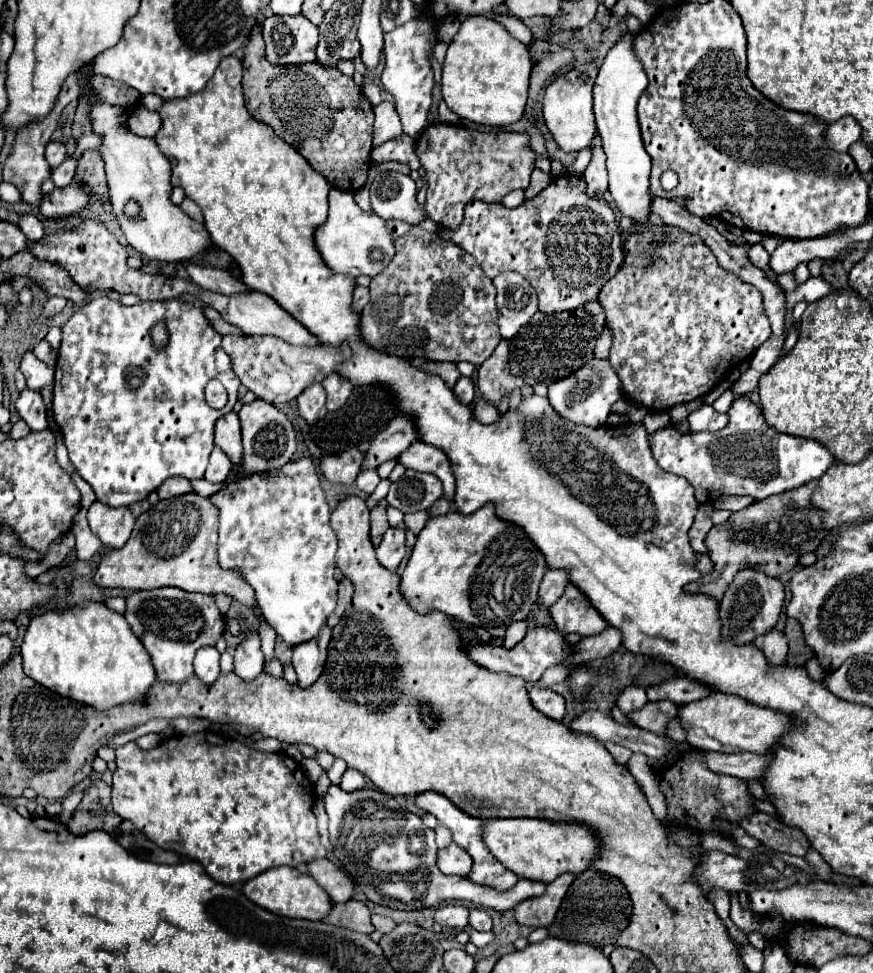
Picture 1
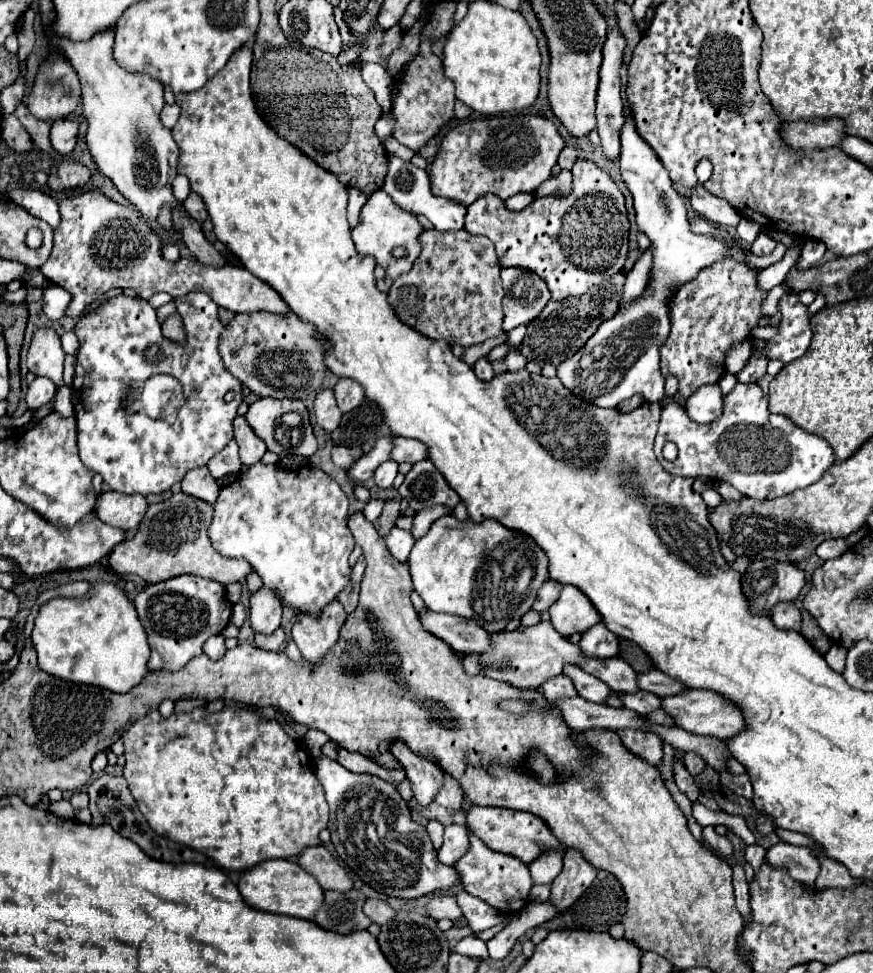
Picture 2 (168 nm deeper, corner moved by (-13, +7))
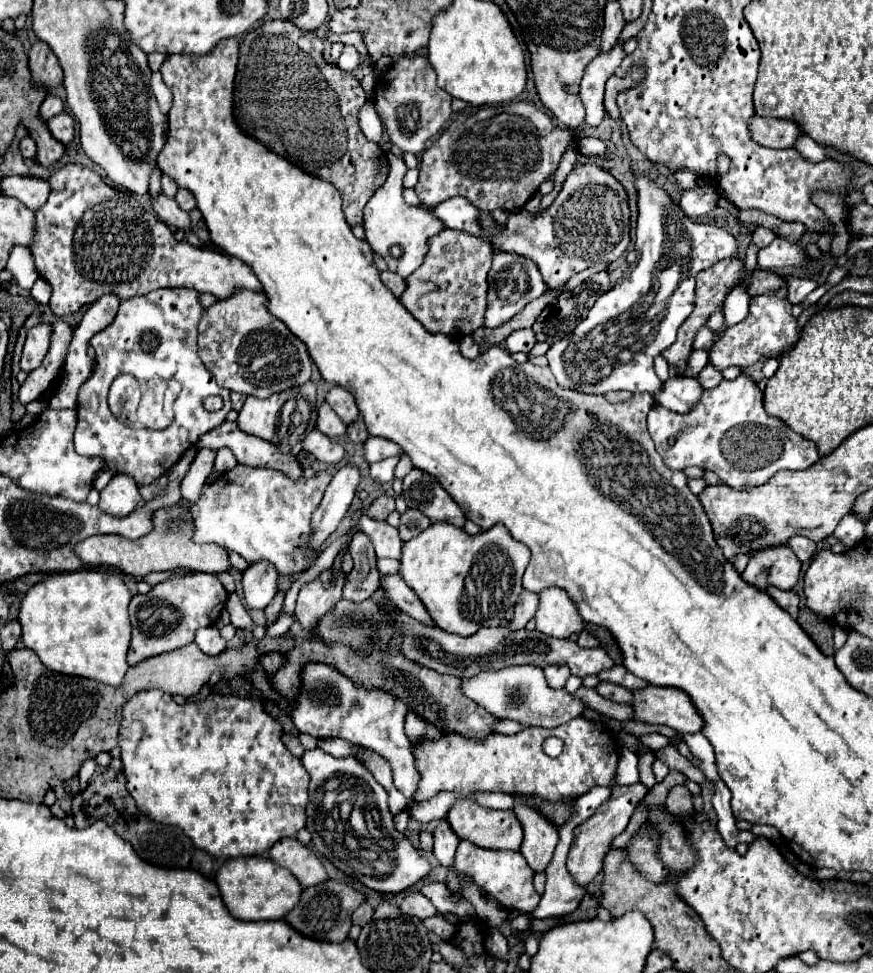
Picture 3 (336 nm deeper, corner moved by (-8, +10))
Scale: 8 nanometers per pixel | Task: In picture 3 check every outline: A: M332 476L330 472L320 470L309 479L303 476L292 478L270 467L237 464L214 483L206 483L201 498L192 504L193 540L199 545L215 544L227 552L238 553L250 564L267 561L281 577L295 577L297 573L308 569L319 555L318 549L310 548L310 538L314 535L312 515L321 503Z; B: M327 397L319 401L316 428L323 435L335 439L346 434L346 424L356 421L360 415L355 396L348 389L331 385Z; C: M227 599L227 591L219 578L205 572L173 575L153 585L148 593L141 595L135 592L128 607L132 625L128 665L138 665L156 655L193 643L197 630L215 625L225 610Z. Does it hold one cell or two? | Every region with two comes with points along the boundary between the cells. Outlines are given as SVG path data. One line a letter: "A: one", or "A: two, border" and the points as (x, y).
A: one
B: two, border (322, 400), (334, 412), (345, 424)
C: one

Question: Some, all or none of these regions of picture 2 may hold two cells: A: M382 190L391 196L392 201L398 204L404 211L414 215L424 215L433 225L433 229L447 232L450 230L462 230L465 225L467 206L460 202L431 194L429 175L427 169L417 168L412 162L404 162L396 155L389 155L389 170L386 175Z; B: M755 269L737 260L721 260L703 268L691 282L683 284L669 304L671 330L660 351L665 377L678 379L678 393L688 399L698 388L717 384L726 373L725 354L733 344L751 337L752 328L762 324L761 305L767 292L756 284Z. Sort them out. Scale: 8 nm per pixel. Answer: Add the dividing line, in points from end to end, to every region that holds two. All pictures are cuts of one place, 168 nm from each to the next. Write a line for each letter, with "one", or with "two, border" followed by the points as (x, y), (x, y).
A: one
B: one

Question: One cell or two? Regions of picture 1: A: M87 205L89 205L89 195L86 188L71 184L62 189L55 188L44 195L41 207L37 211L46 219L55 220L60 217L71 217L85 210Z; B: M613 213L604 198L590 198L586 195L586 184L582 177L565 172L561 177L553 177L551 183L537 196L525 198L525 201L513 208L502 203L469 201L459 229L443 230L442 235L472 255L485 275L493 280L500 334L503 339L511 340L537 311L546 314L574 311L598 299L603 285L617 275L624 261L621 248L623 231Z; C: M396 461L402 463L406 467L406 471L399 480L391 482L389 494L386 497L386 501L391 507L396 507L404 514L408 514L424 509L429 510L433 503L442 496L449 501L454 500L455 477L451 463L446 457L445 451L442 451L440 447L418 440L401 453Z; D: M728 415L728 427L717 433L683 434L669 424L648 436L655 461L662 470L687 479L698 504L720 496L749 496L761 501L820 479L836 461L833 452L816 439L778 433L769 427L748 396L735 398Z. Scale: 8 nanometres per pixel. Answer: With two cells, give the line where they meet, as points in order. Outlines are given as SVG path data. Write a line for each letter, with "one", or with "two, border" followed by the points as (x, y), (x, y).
A: one
B: two, border (491, 279), (500, 272), (514, 271), (519, 273), (535, 291), (538, 310)
C: two, border (406, 469), (411, 468), (434, 474), (441, 482), (444, 495)
D: one

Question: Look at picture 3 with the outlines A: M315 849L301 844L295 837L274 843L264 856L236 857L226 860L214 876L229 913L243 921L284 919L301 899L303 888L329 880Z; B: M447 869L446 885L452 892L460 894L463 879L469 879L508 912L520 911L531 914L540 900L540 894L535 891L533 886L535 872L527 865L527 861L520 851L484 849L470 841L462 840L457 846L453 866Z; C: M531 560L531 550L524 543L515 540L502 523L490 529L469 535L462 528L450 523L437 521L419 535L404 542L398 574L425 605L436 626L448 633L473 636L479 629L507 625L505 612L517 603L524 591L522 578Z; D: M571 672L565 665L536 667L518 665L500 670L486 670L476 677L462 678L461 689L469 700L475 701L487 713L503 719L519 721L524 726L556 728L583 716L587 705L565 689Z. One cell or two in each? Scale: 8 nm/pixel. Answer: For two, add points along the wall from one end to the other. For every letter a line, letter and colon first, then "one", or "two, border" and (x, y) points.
A: two, border (266, 856), (284, 866), (303, 887)
B: one
C: one
D: two, border (544, 668), (543, 676), (546, 681), (553, 688), (564, 688)

